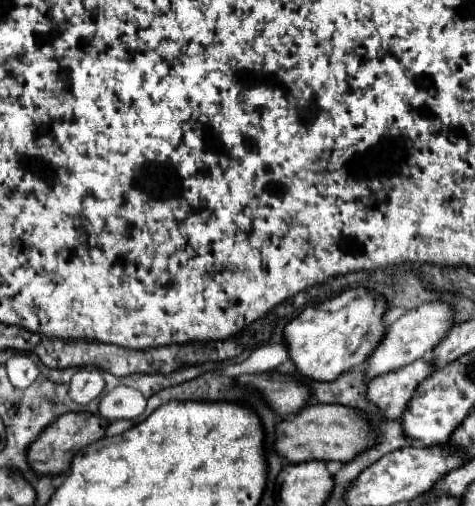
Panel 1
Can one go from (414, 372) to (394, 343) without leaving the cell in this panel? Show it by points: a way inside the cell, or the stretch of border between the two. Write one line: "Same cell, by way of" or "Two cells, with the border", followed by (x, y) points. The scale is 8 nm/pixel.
Two cells, with the border (367, 381), (378, 378), (379, 375), (384, 375), (388, 372), (398, 371), (409, 365), (409, 363), (428, 358)

